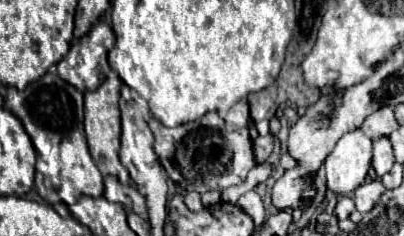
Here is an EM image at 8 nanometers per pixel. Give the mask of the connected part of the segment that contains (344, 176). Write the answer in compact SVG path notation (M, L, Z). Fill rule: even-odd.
M360 129L348 131L326 157L327 189L338 195L350 195L364 183L370 161L372 141Z

